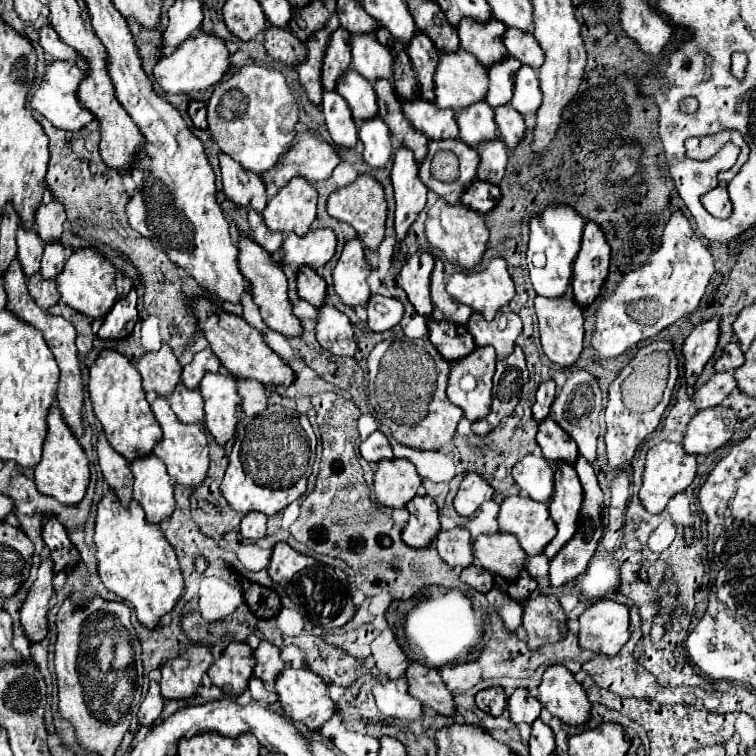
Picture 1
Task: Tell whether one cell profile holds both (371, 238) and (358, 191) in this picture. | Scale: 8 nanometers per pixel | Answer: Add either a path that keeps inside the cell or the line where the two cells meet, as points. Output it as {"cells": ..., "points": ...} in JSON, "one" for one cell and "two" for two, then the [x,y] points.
{"cells":"one","points":[[368,216]]}

